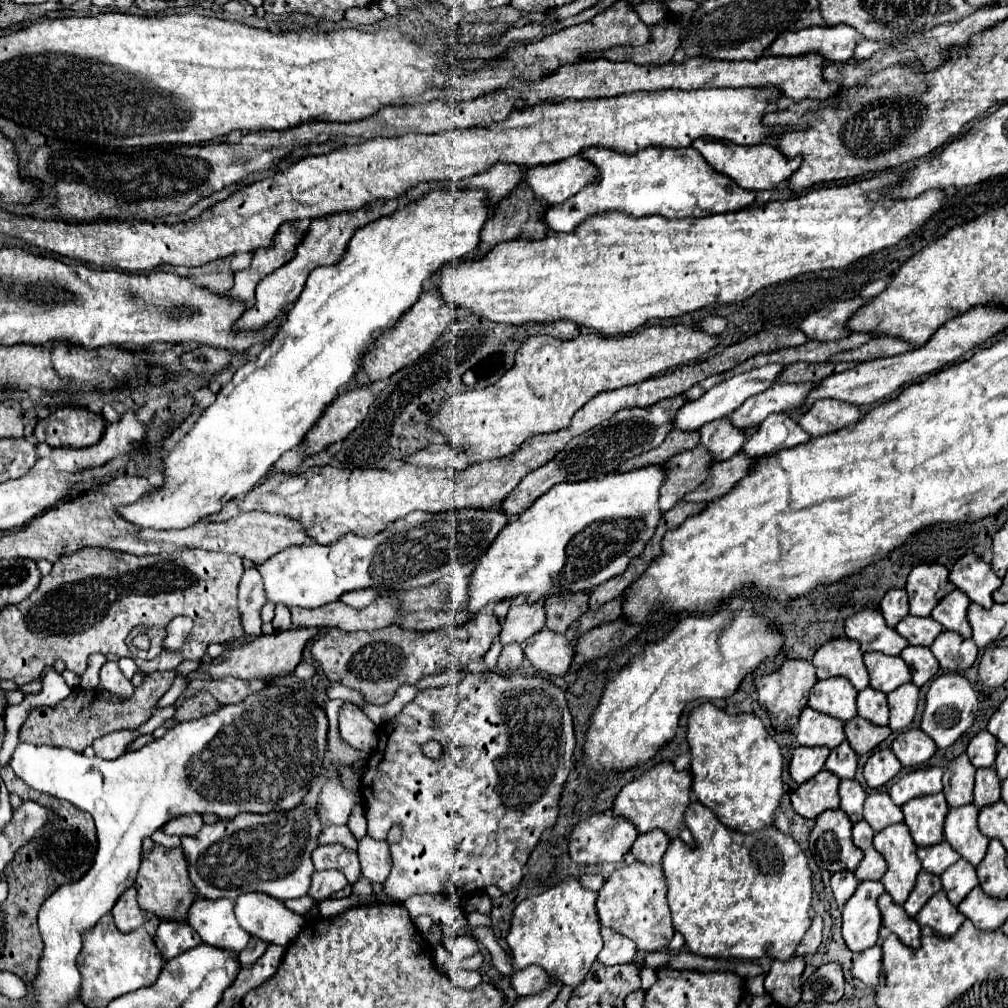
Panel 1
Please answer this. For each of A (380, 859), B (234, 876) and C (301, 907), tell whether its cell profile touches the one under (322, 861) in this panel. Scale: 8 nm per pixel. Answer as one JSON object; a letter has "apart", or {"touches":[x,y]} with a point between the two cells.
{"A":{"touches":[359,863]},"B":{"touches":[312,859]},"C":"apart"}

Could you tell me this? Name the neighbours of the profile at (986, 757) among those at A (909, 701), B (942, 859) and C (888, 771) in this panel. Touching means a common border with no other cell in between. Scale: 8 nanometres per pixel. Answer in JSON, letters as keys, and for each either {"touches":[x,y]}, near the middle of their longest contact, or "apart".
{"A":"apart","B":"apart","C":"apart"}

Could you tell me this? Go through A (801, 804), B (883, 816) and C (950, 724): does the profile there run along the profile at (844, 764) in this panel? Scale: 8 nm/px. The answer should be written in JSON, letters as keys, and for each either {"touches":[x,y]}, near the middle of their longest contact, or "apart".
{"A":{"touches":[833,773]},"B":"apart","C":"apart"}

